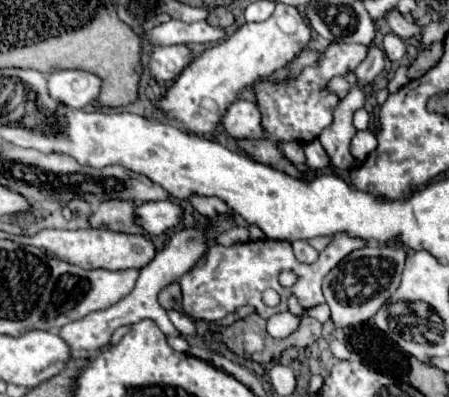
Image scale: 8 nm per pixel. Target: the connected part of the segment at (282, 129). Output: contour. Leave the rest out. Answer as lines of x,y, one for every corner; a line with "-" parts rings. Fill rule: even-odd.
330,44
324,50
322,60
316,66
306,68
296,80
284,80
280,84
272,84
268,80
258,82
254,86
258,98
256,104
262,112
264,132
268,132
268,136
264,136
264,140
238,140
238,146
246,150
246,154
250,154
254,160
268,164
276,170
288,172
290,176
302,178
302,174
292,164
288,164
288,160
280,160
280,150
276,148
276,140
296,140
302,144
304,140
318,138
318,134
332,124
332,112
338,106
338,98
326,92
328,80
354,70
364,60
366,54
368,46
364,44

